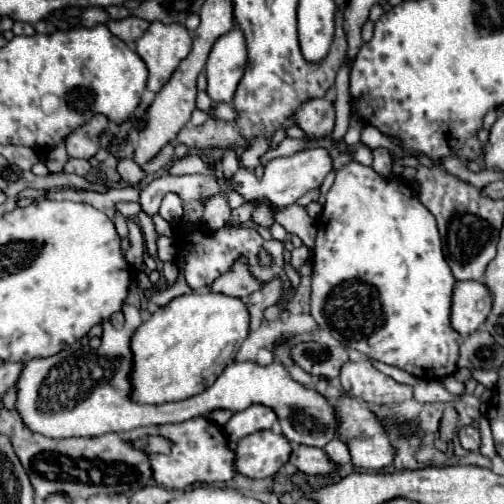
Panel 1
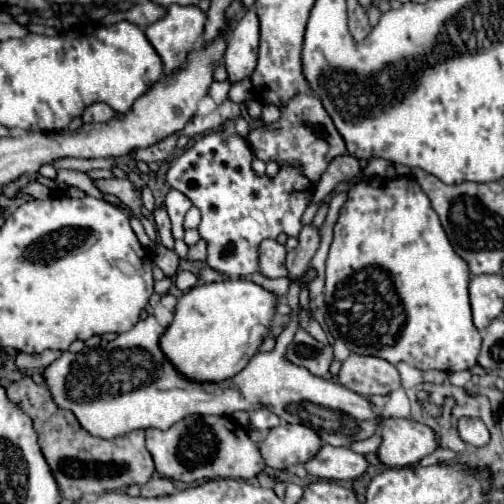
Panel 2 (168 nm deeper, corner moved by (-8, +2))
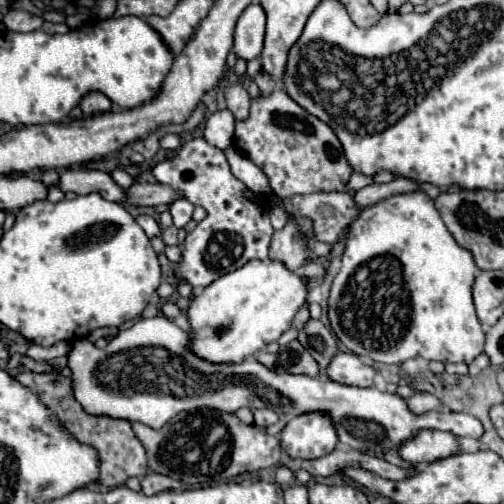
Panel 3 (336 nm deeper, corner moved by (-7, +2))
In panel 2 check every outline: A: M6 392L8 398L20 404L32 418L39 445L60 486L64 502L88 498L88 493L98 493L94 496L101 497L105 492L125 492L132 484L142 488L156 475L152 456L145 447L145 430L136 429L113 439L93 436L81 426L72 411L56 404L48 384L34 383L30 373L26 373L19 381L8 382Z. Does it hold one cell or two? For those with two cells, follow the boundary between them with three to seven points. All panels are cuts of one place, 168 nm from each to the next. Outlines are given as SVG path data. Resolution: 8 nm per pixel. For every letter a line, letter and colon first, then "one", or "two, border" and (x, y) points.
A: one

